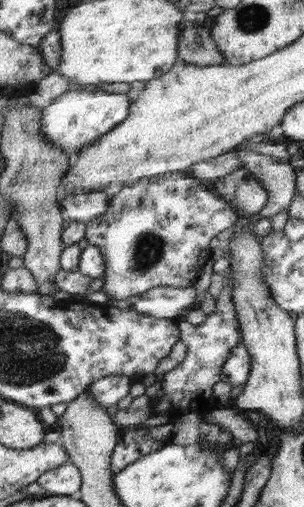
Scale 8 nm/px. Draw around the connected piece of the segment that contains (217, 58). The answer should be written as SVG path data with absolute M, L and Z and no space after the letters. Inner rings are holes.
M192 17L181 22L178 54L180 61L195 65L225 64L225 58L211 35L211 30L198 26Z

